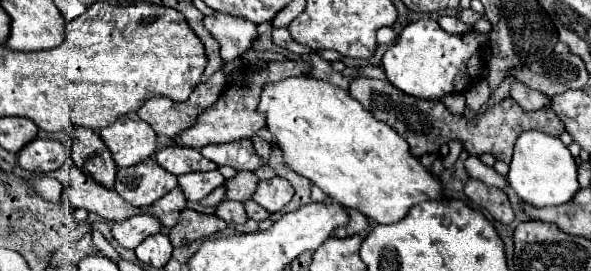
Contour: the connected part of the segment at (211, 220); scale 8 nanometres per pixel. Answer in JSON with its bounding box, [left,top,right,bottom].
[169,208,227,248]

